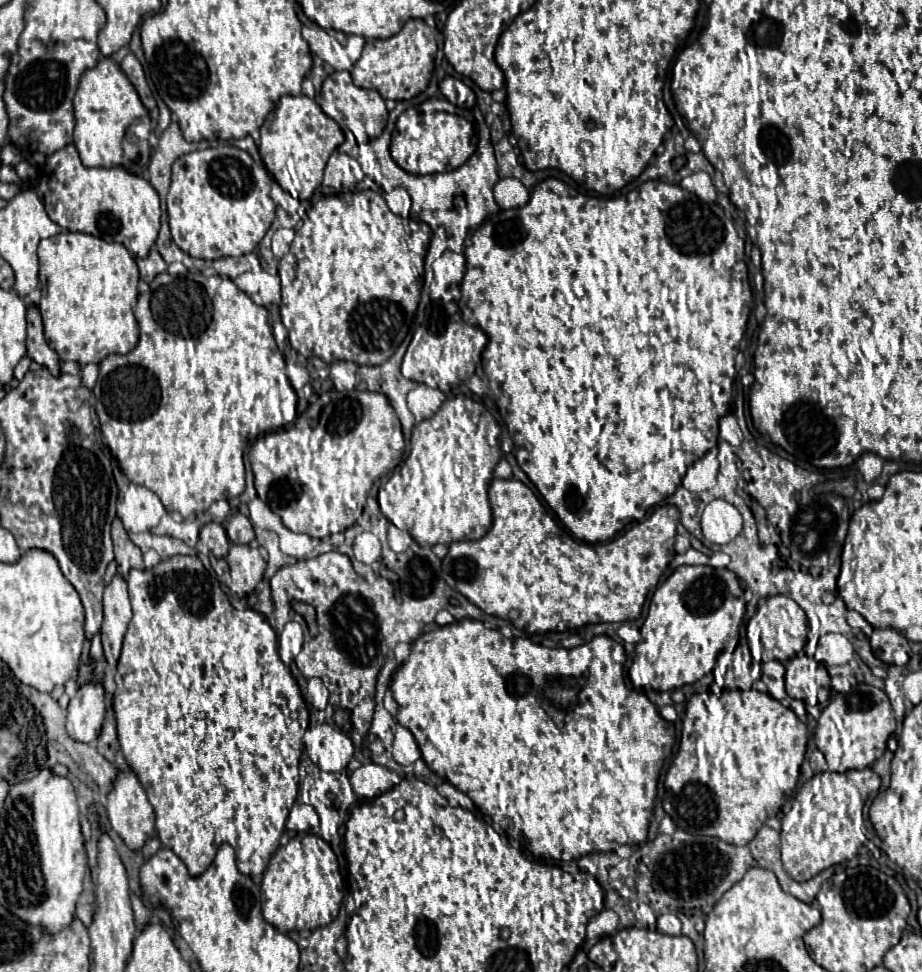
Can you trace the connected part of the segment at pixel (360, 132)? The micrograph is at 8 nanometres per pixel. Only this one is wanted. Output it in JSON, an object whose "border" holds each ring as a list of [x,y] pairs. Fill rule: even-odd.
{"border":[[[350,72],[330,74],[324,80],[319,95],[319,98],[315,97],[315,101],[318,105],[320,104],[324,114],[330,116],[332,120],[336,120],[342,128],[346,126],[348,130],[352,130],[358,144],[374,140],[382,134],[382,130],[386,126],[386,120],[388,120],[388,110],[386,110],[386,104],[382,100],[382,96],[376,90],[366,90],[366,88],[354,86]]]}

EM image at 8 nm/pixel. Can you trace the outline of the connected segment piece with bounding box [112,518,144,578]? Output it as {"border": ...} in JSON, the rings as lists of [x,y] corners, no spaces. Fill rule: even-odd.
{"border":[[[114,518],[114,522],[112,522],[112,542],[114,542],[114,556],[116,556],[116,564],[118,564],[118,574],[122,574],[122,578],[126,578],[126,574],[132,568],[140,568],[140,570],[144,568],[142,552],[128,538],[128,532],[124,530],[120,518]]]}

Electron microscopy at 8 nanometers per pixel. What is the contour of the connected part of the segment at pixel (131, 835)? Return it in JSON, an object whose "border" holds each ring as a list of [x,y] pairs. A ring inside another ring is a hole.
{"border":[[[118,772],[118,778],[114,782],[112,792],[108,794],[108,822],[112,826],[112,830],[124,840],[124,844],[130,850],[140,850],[144,846],[144,842],[148,842],[150,838],[156,836],[156,828],[154,828],[154,808],[150,806],[144,788],[140,786],[138,778],[134,776],[134,772]]]}

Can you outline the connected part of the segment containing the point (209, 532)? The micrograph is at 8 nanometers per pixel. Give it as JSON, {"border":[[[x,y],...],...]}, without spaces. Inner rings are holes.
{"border":[[[206,524],[200,530],[200,542],[208,546],[208,550],[216,556],[216,558],[224,558],[228,554],[230,548],[230,540],[226,538],[226,530],[222,524]]]}

